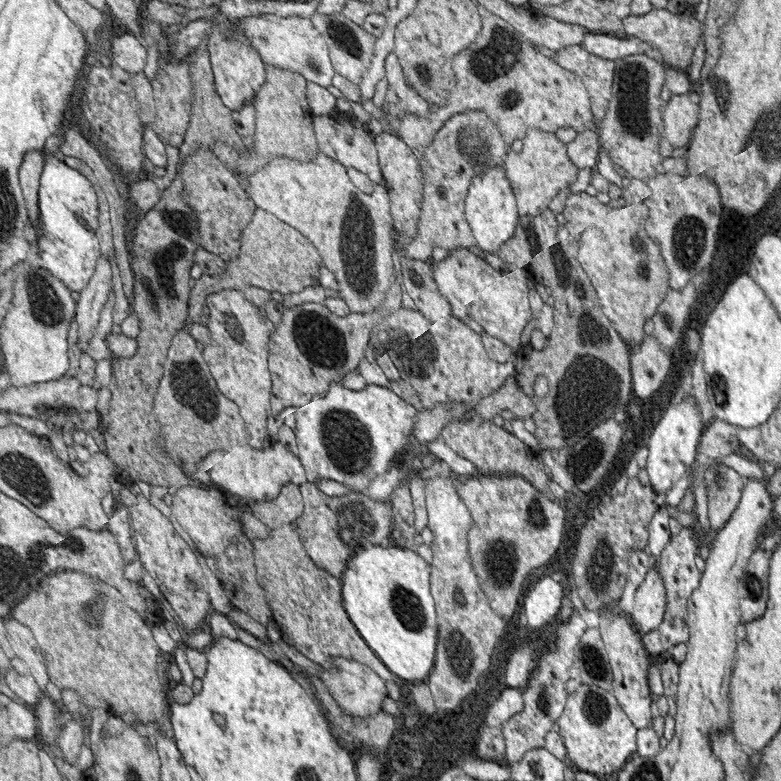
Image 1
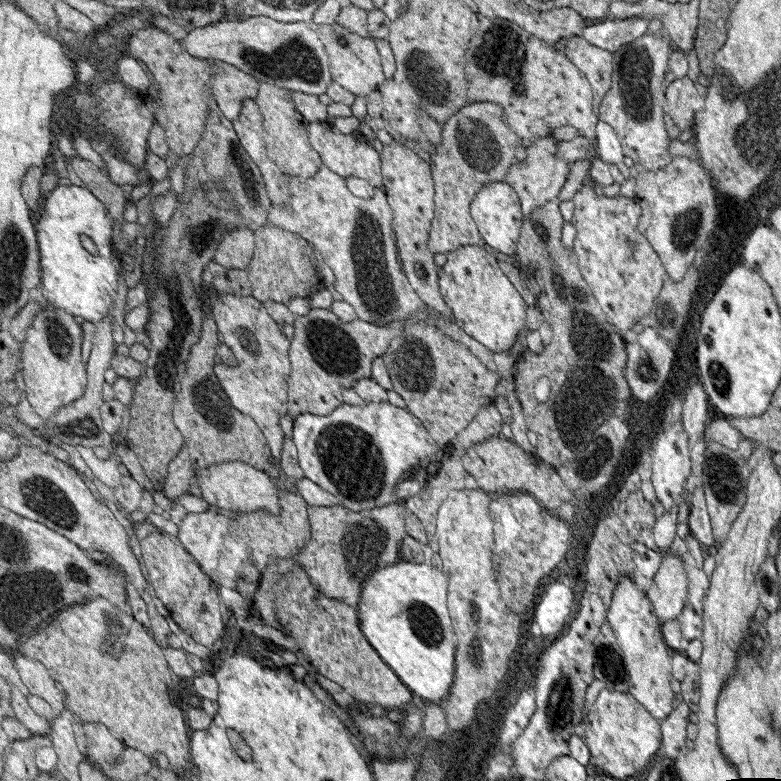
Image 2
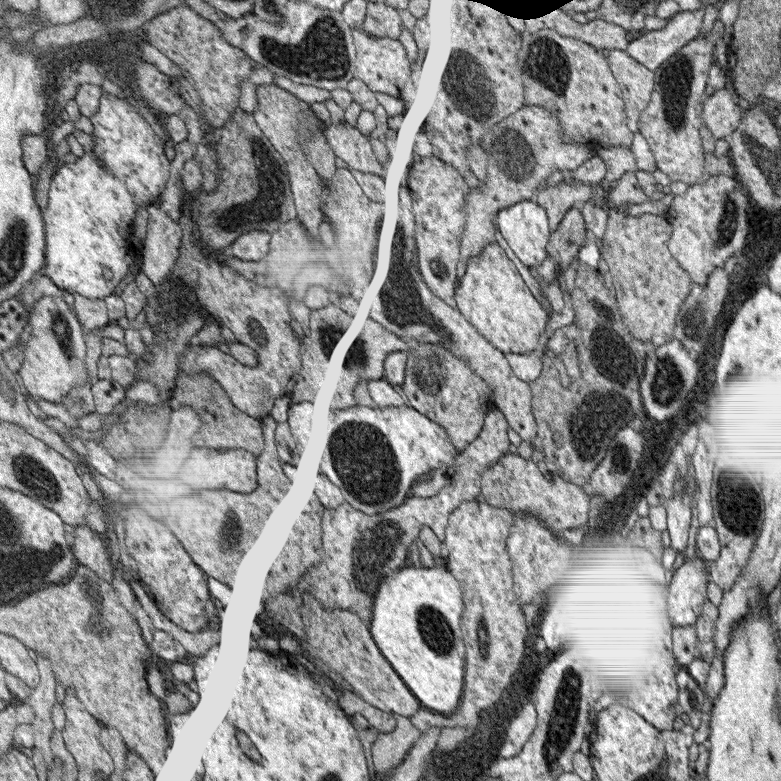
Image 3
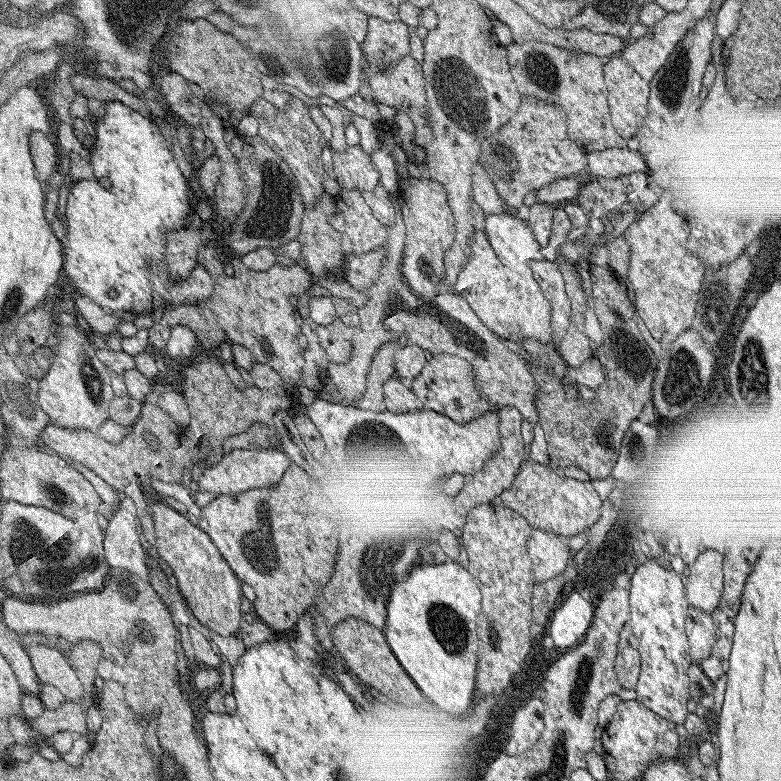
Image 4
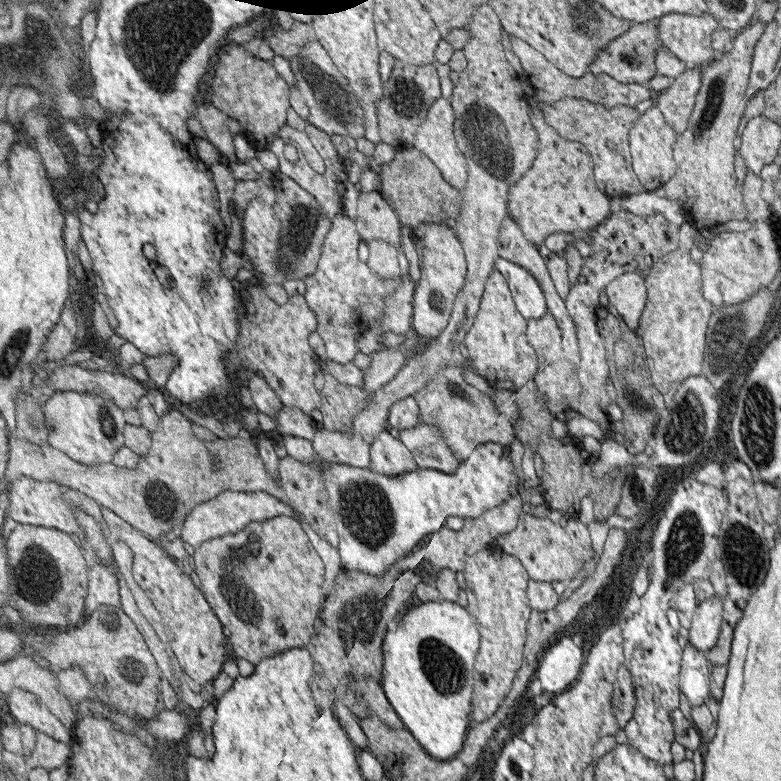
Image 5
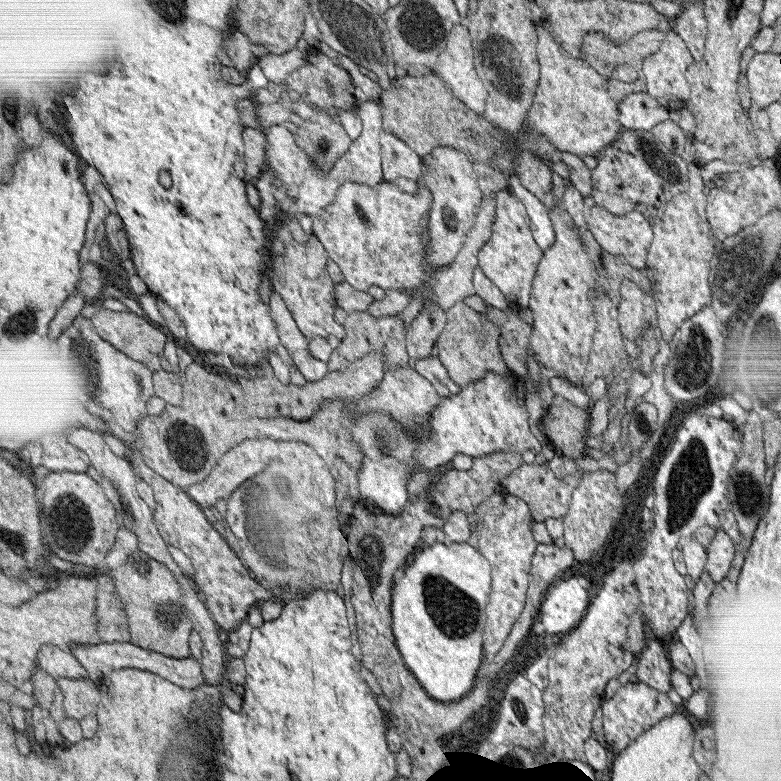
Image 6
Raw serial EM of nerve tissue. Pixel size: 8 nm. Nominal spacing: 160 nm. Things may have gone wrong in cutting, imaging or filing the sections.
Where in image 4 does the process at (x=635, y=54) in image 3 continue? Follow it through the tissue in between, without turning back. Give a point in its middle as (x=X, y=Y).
(x=646, y=56)

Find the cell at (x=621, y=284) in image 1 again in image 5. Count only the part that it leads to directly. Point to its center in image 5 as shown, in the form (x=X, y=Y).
(x=672, y=327)

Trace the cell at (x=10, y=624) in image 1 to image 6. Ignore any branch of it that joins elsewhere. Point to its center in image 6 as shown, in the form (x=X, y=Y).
(x=61, y=664)

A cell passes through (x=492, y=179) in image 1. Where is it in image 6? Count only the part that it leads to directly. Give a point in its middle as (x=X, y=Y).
(x=540, y=216)

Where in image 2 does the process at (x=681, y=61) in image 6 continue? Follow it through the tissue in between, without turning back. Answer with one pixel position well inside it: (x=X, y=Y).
(x=596, y=64)

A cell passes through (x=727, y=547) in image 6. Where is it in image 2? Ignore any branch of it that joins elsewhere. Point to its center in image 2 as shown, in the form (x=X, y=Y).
(x=667, y=594)

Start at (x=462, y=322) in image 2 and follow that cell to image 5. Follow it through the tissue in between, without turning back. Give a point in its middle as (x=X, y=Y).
(x=501, y=352)

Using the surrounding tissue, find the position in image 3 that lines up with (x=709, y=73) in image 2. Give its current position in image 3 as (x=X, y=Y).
(x=735, y=90)

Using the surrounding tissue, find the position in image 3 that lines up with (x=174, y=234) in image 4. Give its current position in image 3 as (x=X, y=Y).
(x=174, y=225)

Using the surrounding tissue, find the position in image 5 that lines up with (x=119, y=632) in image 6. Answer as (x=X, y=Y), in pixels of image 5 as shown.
(x=100, y=691)

